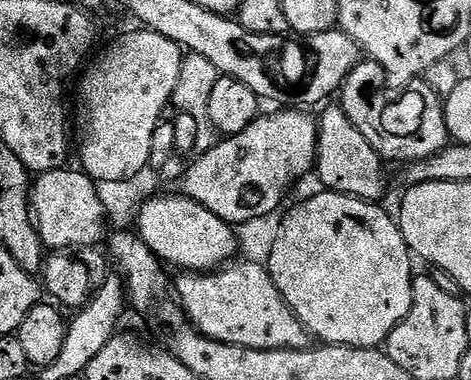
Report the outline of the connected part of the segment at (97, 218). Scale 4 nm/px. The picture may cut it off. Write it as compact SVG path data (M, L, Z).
M71 169L51 170L47 174L38 175L33 182L31 209L35 215L35 226L39 229L44 247L51 252L70 252L80 248L98 247L109 230L109 222L105 217L101 198L98 196L95 179L83 173L82 169Z

